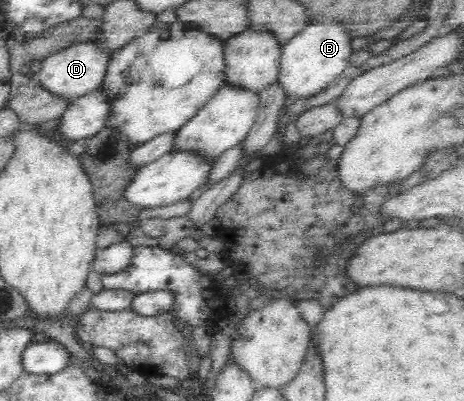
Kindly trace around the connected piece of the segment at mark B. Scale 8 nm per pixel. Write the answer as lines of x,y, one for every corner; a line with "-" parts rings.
333,18
311,20
303,31
294,35
282,48
278,85
283,89
286,98
303,99
316,96
325,90
349,66
351,40
343,24

